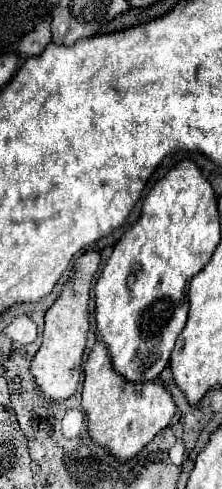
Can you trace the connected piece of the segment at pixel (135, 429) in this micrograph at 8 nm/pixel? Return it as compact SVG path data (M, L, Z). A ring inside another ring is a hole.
M100 342L94 344L84 366L82 408L88 418L88 434L92 442L100 444L120 464L128 462L150 444L176 414L172 394L160 384L160 380L146 384L130 384L122 380L122 376L112 370L110 356Z

